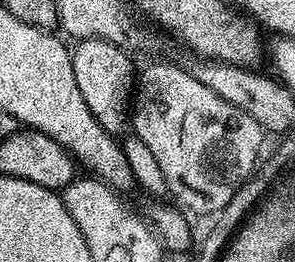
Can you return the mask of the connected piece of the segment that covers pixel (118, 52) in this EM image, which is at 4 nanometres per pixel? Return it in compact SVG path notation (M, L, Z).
M86 39L79 41L71 51L73 73L76 84L84 97L93 117L107 132L114 134L125 120L127 123L132 102L133 89L136 84L136 67L134 68L125 49L117 47L104 39Z

